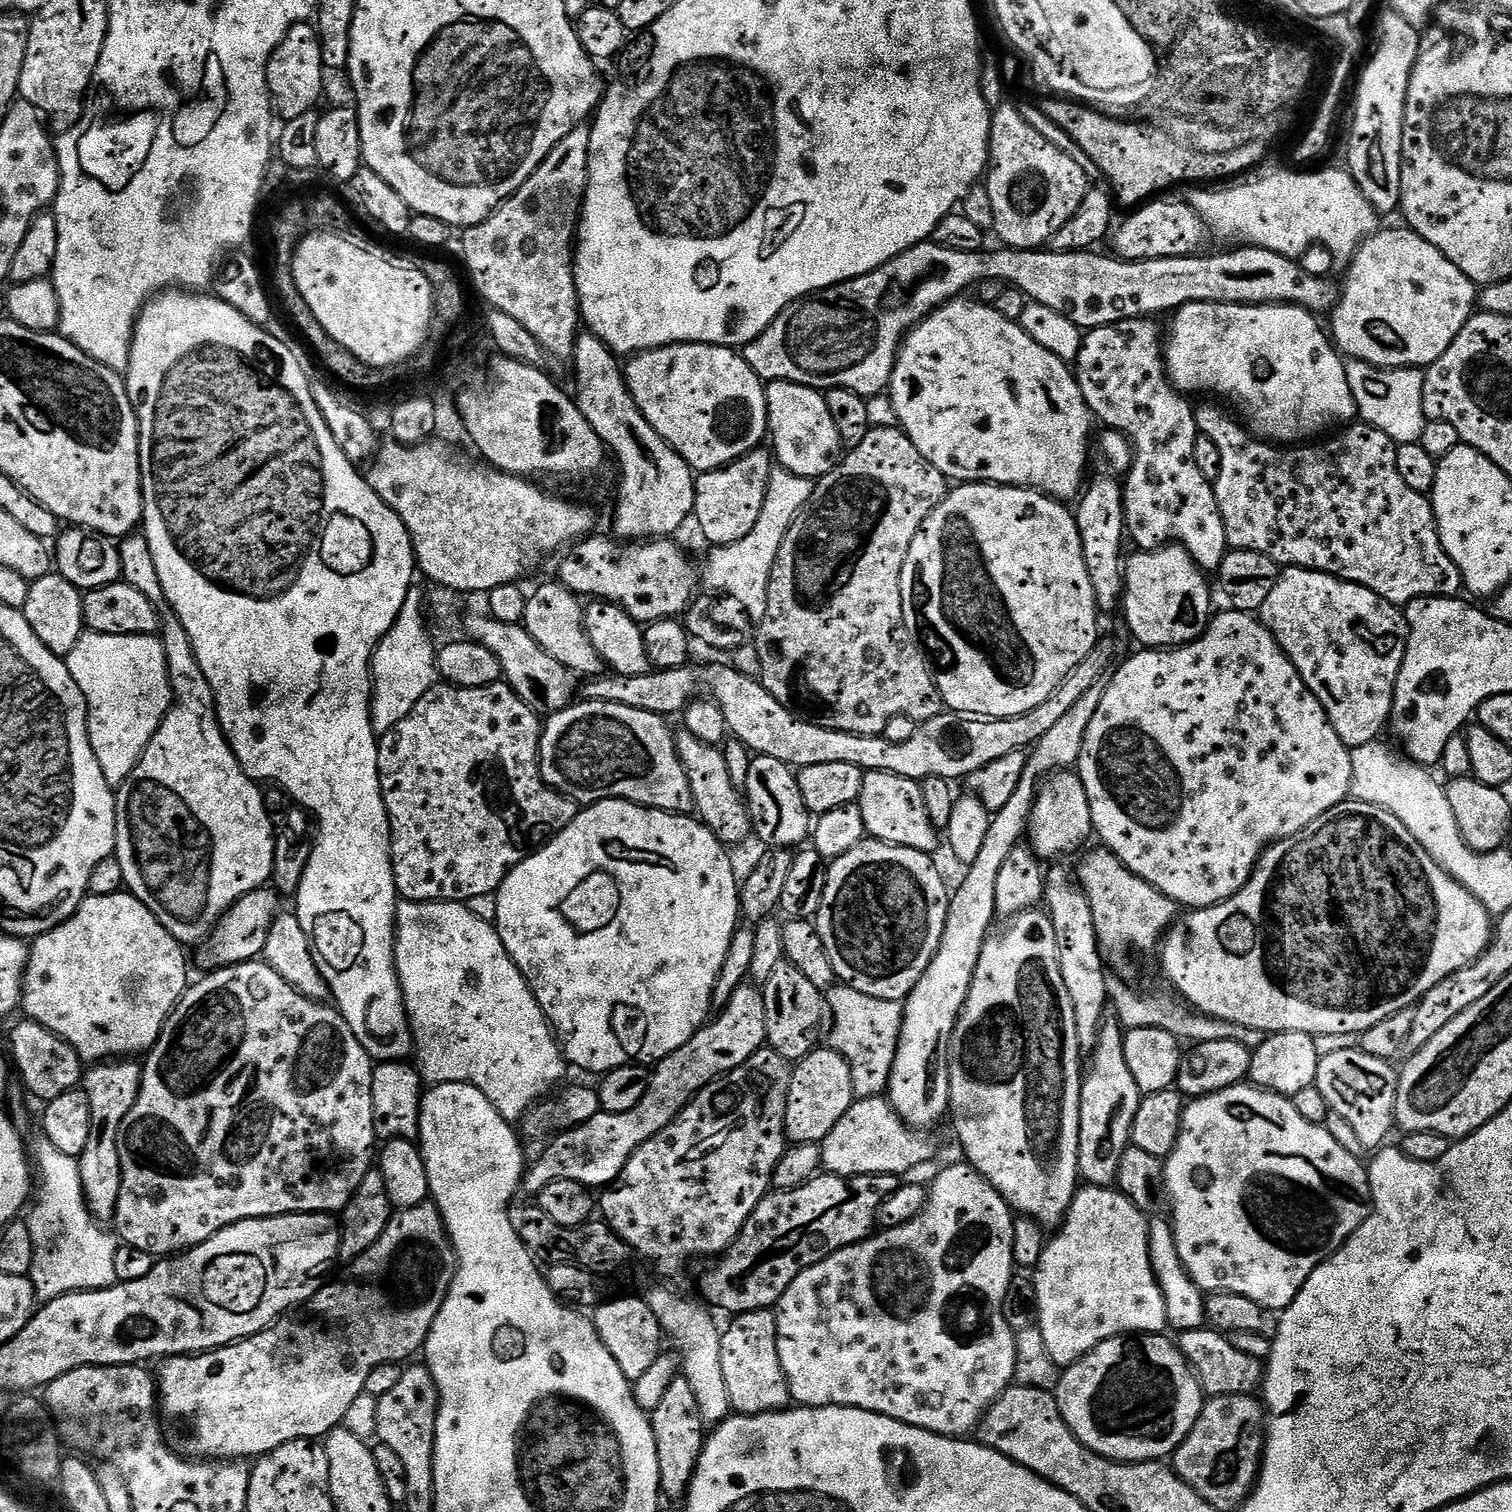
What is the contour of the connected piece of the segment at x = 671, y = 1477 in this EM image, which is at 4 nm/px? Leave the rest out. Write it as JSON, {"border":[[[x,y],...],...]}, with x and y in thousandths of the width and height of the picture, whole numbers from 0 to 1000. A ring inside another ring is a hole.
{"border":[[[452,909],[440,917],[438,927],[430,935],[433,954],[435,959],[435,972],[437,973],[437,985],[440,993],[452,993],[455,988],[458,976],[460,974],[462,964],[466,958],[467,940],[462,933],[462,925],[459,925],[459,919],[454,914]]]}

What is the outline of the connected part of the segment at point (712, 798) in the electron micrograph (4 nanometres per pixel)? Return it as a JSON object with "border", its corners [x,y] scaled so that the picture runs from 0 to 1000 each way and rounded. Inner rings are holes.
{"border":[[[450,483],[446,485],[447,498],[454,511],[454,515],[458,523],[458,530],[460,539],[463,544],[480,560],[489,558],[494,553],[498,552],[497,542],[495,540],[495,533],[492,530],[490,522],[483,517],[483,512],[480,510],[480,501],[476,494],[459,488],[459,485]]]}

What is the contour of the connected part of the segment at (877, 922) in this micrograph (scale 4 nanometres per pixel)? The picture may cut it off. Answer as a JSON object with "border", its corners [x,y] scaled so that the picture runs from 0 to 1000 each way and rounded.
{"border":[[[573,554],[565,562],[548,571],[546,589],[538,610],[556,651],[567,655],[567,657],[575,657],[575,660],[596,663],[607,652],[607,647],[612,644],[612,639],[615,639],[623,623],[628,595],[628,587],[624,585],[624,579],[616,568],[613,563]]]}

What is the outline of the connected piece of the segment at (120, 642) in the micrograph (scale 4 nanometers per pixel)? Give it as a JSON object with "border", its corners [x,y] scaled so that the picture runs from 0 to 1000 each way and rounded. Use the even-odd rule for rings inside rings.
{"border":[[[56,417],[53,424],[46,430],[44,438],[56,464],[58,465],[58,487],[60,493],[67,508],[70,517],[75,522],[89,509],[94,501],[97,493],[106,481],[111,468],[114,466],[114,455],[111,453],[111,441],[108,425],[105,420],[100,421],[76,421]]]}

